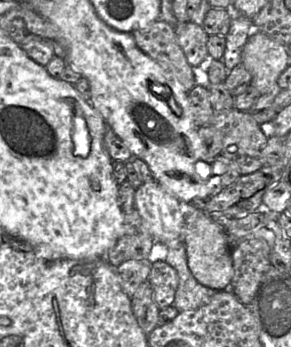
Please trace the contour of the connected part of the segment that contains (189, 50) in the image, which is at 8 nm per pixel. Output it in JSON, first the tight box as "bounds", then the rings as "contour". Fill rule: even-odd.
{"bounds":[175,21,209,67],"contour":[[[191,21],[175,26],[175,33],[187,62],[191,66],[198,67],[208,55],[207,40],[209,35],[201,26],[198,26]]]}

